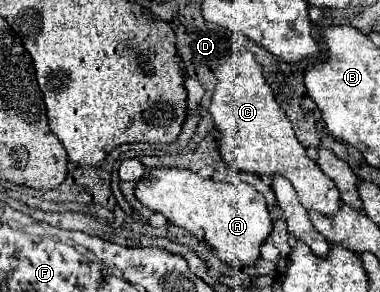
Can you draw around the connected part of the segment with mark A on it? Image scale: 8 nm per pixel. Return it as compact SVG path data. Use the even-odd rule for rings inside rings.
M155 168L147 170L143 180L137 182L135 196L149 210L163 214L171 224L209 244L213 254L231 266L253 266L259 260L261 244L273 232L273 220L263 194L241 180L215 182L211 178L201 178L191 170Z

